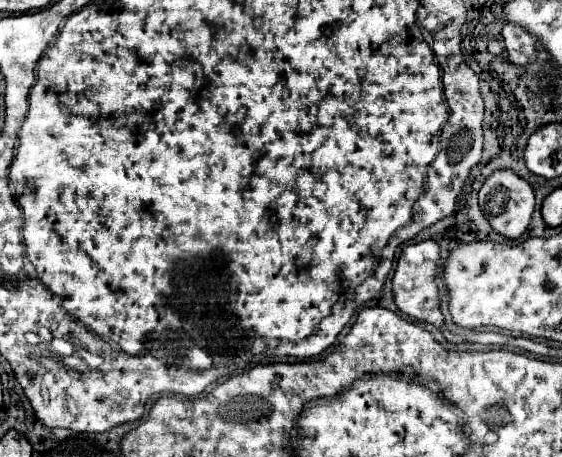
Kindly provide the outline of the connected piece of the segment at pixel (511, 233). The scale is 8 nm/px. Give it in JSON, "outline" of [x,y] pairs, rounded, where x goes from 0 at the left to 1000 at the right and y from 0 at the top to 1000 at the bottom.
{"outline":[[[906,368],[881,372],[852,416],[852,451],[863,468],[863,477],[870,481],[870,490],[877,495],[877,503],[895,512],[899,521],[916,525],[941,495],[941,481],[945,481],[945,468],[952,455],[952,425],[948,425],[948,411],[941,407],[941,398],[923,389],[913,372],[906,372]]]}

